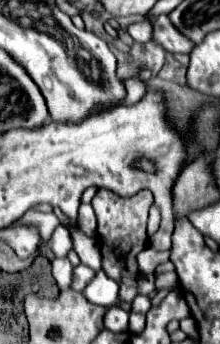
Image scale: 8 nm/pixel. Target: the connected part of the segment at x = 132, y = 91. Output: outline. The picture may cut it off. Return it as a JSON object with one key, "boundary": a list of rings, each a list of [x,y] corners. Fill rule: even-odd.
{"boundary":[[[129,78],[127,82],[127,96],[124,100],[124,105],[132,105],[138,102],[146,94],[146,84],[140,79]]]}

